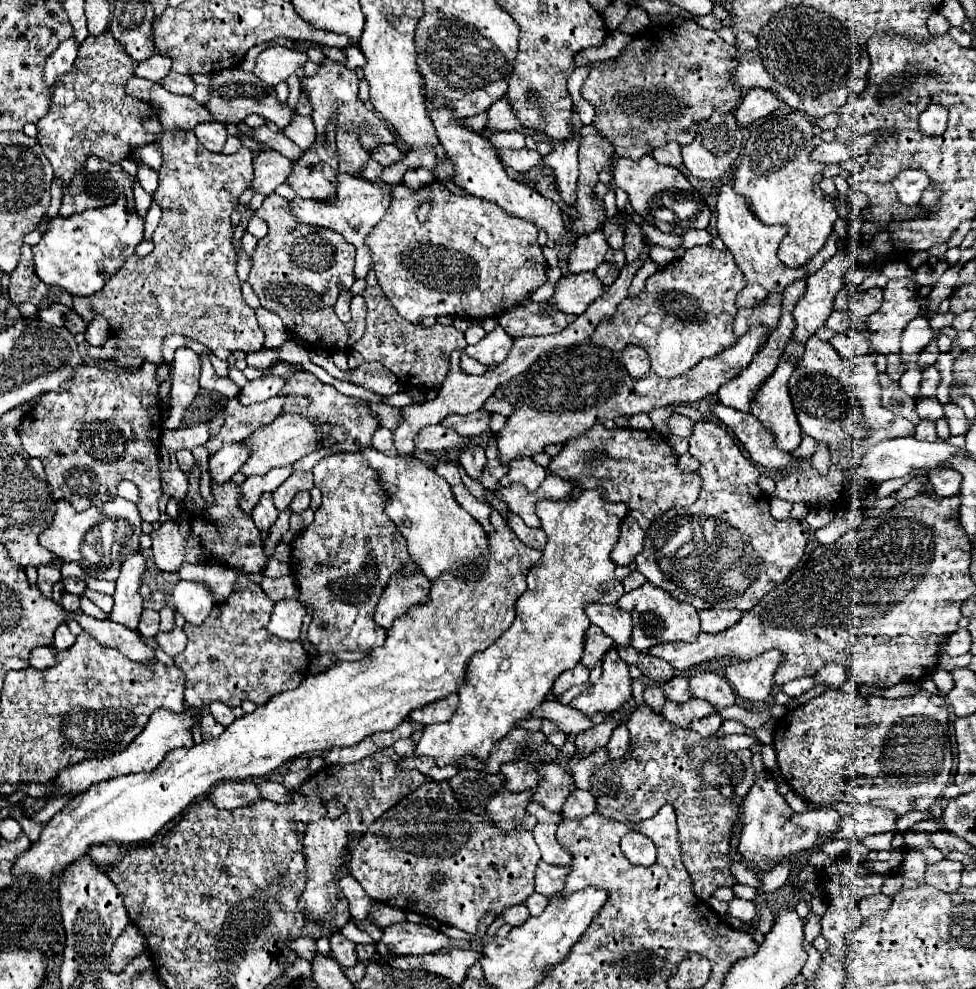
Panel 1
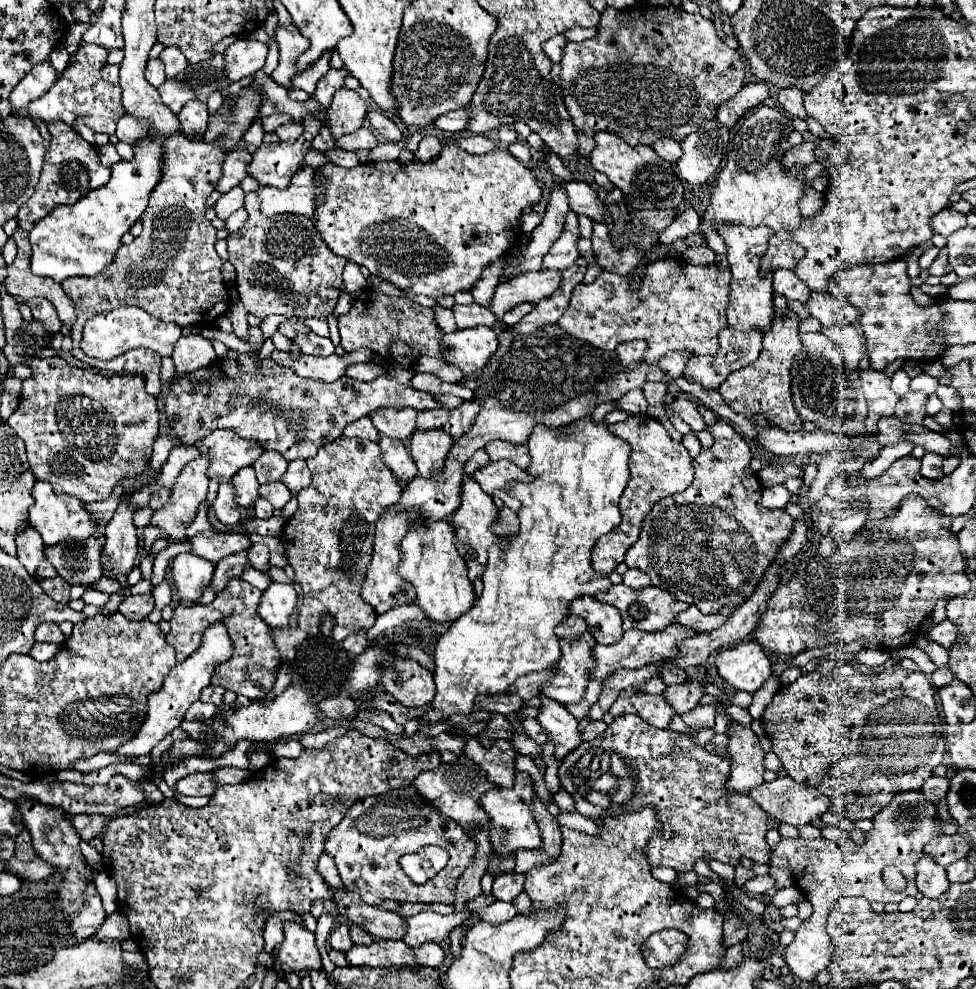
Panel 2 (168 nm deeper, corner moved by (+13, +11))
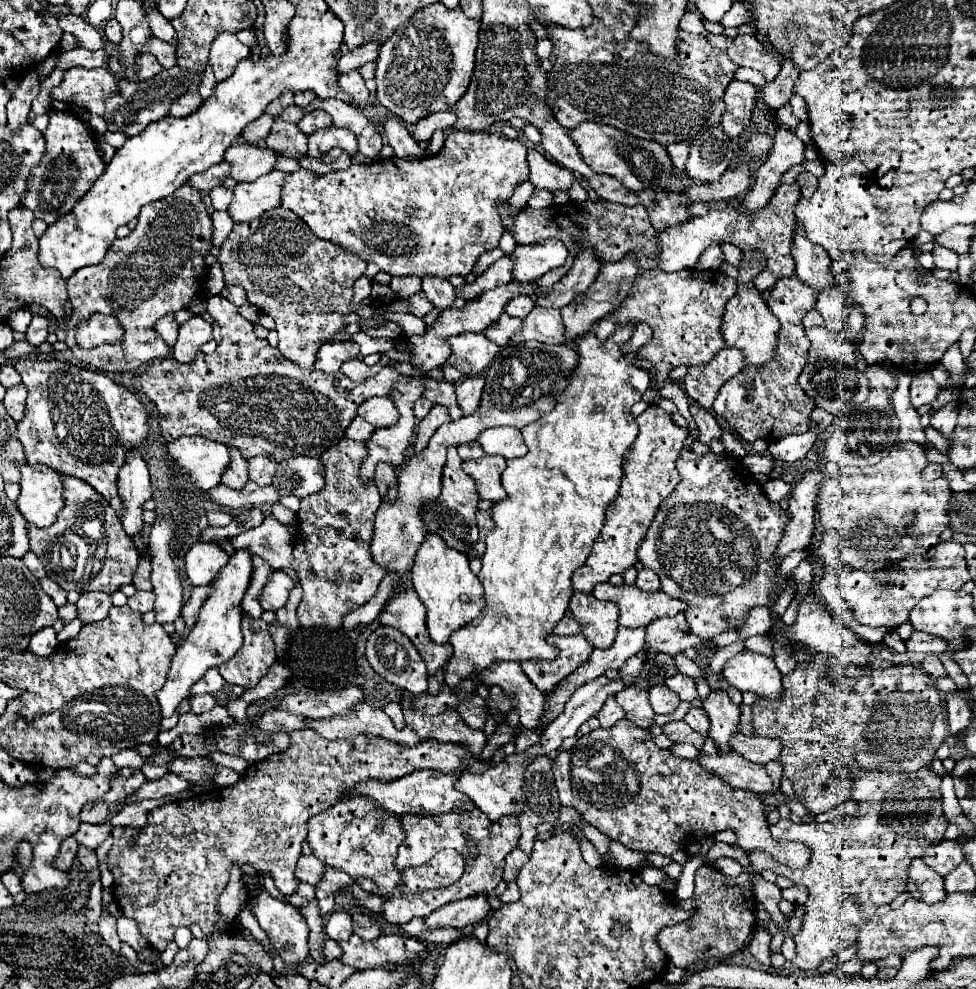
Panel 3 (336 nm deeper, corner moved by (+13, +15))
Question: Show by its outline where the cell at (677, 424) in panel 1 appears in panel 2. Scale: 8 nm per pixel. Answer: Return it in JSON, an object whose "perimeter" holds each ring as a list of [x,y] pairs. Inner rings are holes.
{"perimeter":[[[676,397],[668,407],[674,411],[674,415],[678,415],[682,421],[686,421],[692,427],[692,431],[702,431],[704,429],[704,419],[696,411],[696,403],[692,403],[688,399],[682,399],[682,397]]]}

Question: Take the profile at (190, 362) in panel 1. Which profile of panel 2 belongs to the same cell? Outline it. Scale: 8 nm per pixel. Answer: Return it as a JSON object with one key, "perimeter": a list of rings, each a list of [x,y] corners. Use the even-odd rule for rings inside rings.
{"perimeter":[[[200,335],[180,337],[176,341],[176,349],[172,353],[172,361],[174,361],[178,375],[188,375],[196,369],[208,367],[214,359],[216,359],[216,353],[214,353],[210,341],[206,341]]]}

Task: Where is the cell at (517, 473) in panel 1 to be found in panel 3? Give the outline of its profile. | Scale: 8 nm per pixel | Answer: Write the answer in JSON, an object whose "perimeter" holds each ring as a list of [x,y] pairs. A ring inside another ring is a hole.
{"perimeter":[[[512,427],[488,429],[476,441],[480,443],[486,455],[500,455],[504,459],[526,455],[526,445],[522,441],[522,435],[518,429],[512,429]]]}

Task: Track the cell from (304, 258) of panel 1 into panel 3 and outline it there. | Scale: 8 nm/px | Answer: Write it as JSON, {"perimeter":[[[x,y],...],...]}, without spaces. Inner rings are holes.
{"perimeter":[[[282,207],[268,209],[254,221],[236,223],[220,247],[218,261],[224,271],[224,283],[240,285],[246,291],[248,301],[260,313],[266,313],[276,321],[276,331],[280,335],[280,353],[308,371],[312,371],[316,363],[318,349],[348,325],[344,321],[344,315],[350,313],[354,283],[366,271],[366,263],[360,257],[344,247],[334,245],[332,241],[320,241],[320,237],[316,237],[300,217]]]}

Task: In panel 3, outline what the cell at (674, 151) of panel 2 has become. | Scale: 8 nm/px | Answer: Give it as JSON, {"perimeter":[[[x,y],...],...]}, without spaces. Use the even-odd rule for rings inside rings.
{"perimeter":[[[680,141],[680,143],[672,143],[666,147],[666,151],[670,153],[672,157],[672,163],[676,169],[686,169],[686,159],[688,159],[688,153],[690,153],[690,145]]]}

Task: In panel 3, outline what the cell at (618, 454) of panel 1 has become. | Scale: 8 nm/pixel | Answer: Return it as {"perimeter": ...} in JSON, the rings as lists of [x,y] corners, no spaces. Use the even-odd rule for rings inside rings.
{"perimeter":[[[650,405],[644,413],[640,413],[636,417],[636,423],[640,431],[636,441],[632,443],[632,449],[628,449],[628,453],[624,455],[624,477],[622,477],[620,493],[606,509],[604,529],[598,541],[594,543],[588,561],[572,577],[574,591],[592,593],[594,585],[608,581],[610,575],[624,573],[626,569],[634,567],[634,563],[638,561],[636,551],[640,547],[640,541],[646,537],[650,521],[658,513],[660,503],[674,491],[676,483],[680,481],[676,471],[676,459],[682,451],[682,443],[688,435],[688,429],[678,427],[672,421],[672,417],[656,405]]]}

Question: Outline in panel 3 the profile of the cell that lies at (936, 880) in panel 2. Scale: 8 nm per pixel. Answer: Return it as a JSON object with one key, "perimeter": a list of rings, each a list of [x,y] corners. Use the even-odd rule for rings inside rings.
{"perimeter":[[[922,859],[912,861],[910,871],[908,871],[906,891],[914,899],[924,901],[924,903],[938,903],[946,897],[942,877],[934,869],[930,869]]]}

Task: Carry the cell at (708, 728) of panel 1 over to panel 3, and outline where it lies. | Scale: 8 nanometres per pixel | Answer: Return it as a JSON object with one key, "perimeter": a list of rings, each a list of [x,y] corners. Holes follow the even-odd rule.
{"perimeter":[[[692,707],[692,709],[686,713],[684,723],[690,725],[690,727],[692,727],[694,731],[698,731],[700,735],[708,735],[708,725],[710,725],[710,721],[708,721],[708,715],[704,713],[704,709]]]}

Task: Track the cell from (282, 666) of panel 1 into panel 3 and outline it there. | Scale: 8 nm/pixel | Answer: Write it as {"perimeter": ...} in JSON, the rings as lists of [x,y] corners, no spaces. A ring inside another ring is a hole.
{"perimeter":[[[242,619],[244,643],[242,649],[228,661],[228,665],[218,667],[230,685],[242,685],[246,689],[254,687],[276,661],[274,641],[270,637],[268,625],[260,619]]]}

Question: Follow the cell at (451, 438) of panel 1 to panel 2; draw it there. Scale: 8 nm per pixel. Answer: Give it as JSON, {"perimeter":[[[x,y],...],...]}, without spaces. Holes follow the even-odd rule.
{"perimeter":[[[382,409],[380,413],[374,413],[372,421],[380,433],[394,439],[408,439],[414,433],[416,415],[414,409]]]}

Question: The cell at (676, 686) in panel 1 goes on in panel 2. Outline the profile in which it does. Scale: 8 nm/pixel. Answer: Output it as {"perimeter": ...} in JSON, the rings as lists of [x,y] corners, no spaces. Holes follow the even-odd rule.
{"perimeter":[[[652,677],[648,683],[644,683],[642,687],[640,687],[640,691],[644,691],[644,693],[664,693],[664,689],[666,689],[666,683],[664,683],[664,679],[662,677]]]}

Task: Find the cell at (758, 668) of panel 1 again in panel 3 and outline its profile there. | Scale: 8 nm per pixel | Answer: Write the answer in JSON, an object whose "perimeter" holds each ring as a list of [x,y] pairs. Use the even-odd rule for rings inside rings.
{"perimeter":[[[746,649],[728,659],[722,673],[726,681],[740,691],[752,691],[758,697],[766,697],[770,701],[782,699],[782,673],[766,655]]]}

